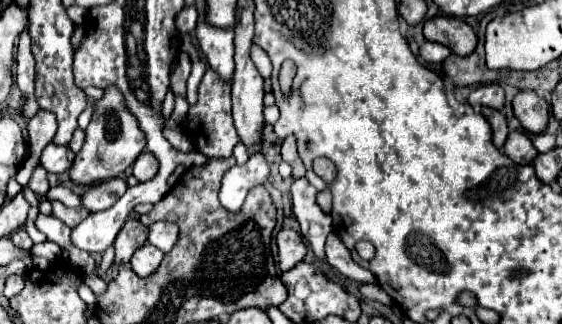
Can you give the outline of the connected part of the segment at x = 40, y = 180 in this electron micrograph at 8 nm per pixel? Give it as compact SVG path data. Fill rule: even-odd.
M36 165L34 173L32 173L32 177L30 177L30 183L28 183L28 187L30 187L36 195L44 195L44 197L46 197L48 189L50 189L46 175L48 175L46 169L44 169L42 165Z

